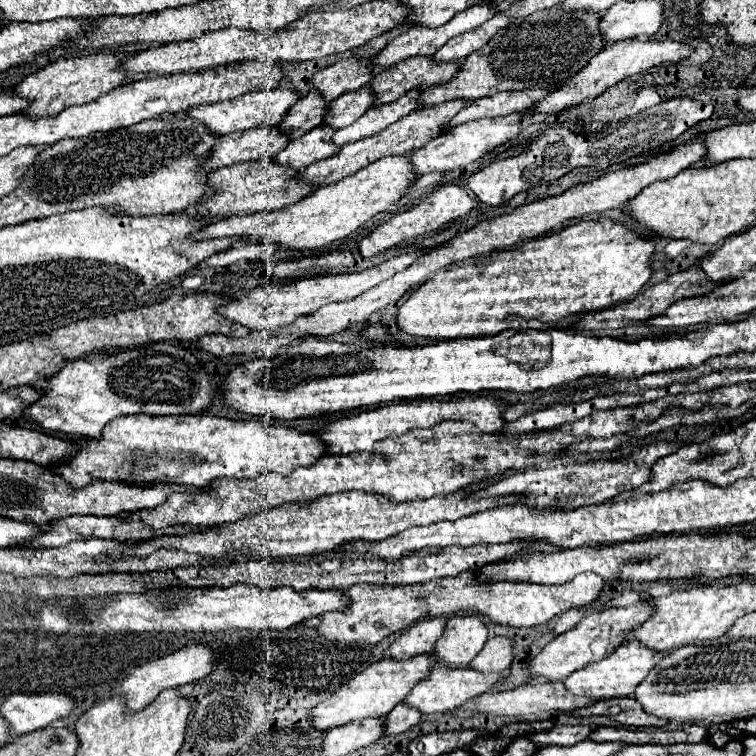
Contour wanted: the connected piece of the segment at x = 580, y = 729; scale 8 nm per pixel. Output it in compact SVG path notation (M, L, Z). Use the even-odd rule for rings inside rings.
M554 725L550 731L542 731L542 733L532 733L526 735L532 743L536 743L538 747L544 745L574 745L584 741L588 735L592 733L592 729L588 725Z

